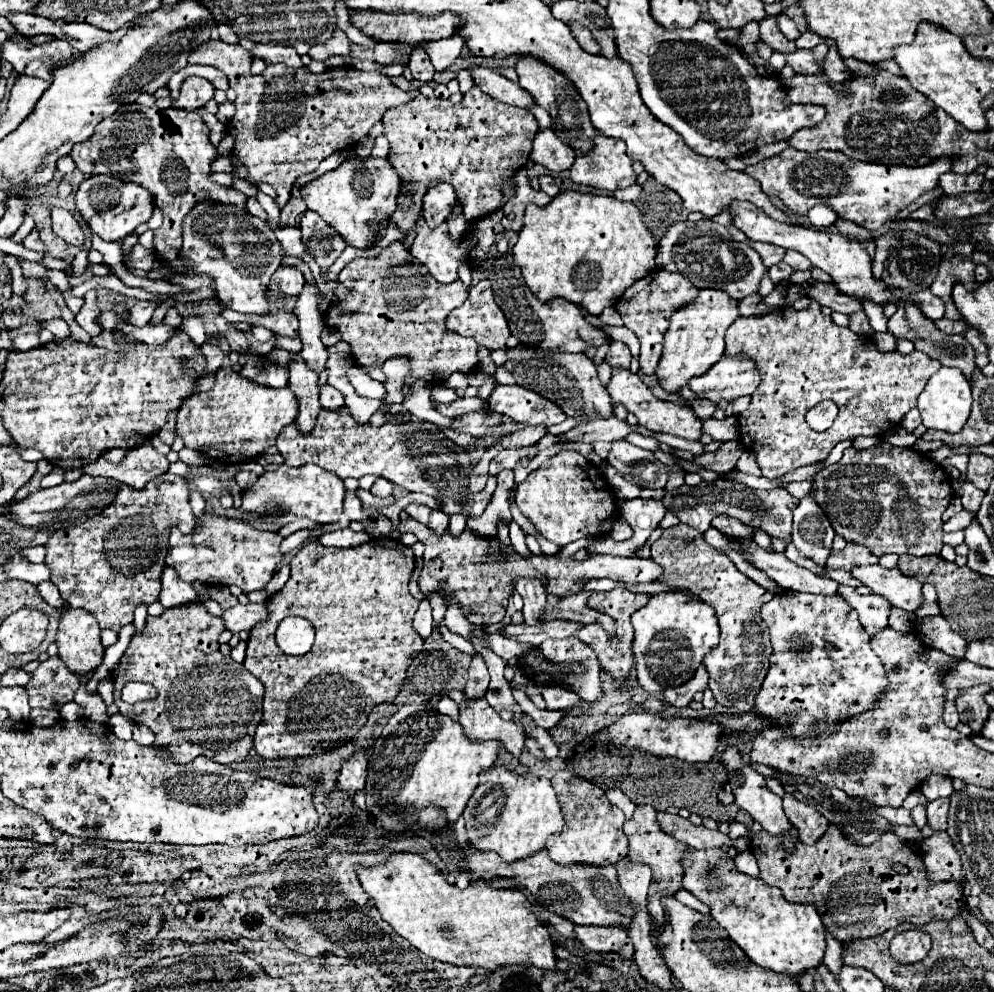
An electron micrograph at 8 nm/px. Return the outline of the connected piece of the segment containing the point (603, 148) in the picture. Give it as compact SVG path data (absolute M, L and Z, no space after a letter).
M597 134L589 152L575 150L575 162L569 170L577 184L615 192L617 188L633 186L637 174L631 168L631 158L625 152L625 142Z

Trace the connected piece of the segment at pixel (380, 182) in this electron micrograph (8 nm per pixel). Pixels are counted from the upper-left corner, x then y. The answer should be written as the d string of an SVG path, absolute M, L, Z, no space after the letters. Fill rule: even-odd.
M375 156L345 160L339 168L325 172L301 188L307 208L335 226L347 244L355 248L367 248L375 240L375 232L369 228L369 224L375 224L375 230L383 232L389 214L397 208L397 194L399 176L385 158Z

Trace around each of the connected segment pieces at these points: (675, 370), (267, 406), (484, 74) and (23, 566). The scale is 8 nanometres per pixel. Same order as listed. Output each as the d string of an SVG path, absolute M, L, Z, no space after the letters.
M703 288L699 290L699 296L689 302L687 306L681 306L671 316L671 326L665 334L665 348L663 358L659 362L659 368L655 376L661 380L663 390L677 392L679 388L687 386L687 382L693 376L699 376L707 372L725 352L723 336L727 328L739 318L739 300L731 298L723 290L711 290Z
M219 368L217 384L209 392L191 396L177 414L175 434L187 448L221 460L225 464L255 458L275 444L275 438L287 422L297 418L297 398L291 388L269 388L243 378L231 368Z
M471 68L471 76L481 90L491 94L495 100L517 106L517 108L533 108L537 106L531 96L527 96L527 90L523 90L517 82L511 82L503 78L501 74L489 70L489 68Z
M13 558L7 564L7 574L9 574L9 578L19 578L19 580L25 580L25 582L31 582L31 584L39 584L43 580L49 580L51 570L49 570L49 566L45 562L31 564L27 560Z

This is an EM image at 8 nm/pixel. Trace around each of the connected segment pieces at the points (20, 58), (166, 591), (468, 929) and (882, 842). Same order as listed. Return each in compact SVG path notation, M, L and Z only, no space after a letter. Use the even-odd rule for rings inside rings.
M5 40L1 58L11 62L15 72L35 76L41 80L53 80L53 70L57 64L67 62L73 50L65 40L53 40L35 48L21 48L11 40Z
M165 566L161 572L161 592L159 592L159 602L165 608L171 606L181 606L183 602L195 602L199 600L199 596L195 594L193 586L183 582L179 578L179 574L175 574L175 570L171 566Z
M395 852L383 864L363 866L357 864L355 872L363 890L373 898L377 910L391 924L391 928L405 940L409 940L423 954L455 964L455 966L481 966L485 970L495 970L503 964L523 964L537 968L555 968L553 940L547 928L535 918L527 896L521 890L497 890L487 884L469 884L465 890L449 884L445 874L421 854Z
M829 822L827 832L811 846L799 842L797 828L789 830L789 836L795 840L793 848L787 850L783 846L783 834L767 834L765 830L757 832L751 838L751 852L755 854L759 862L759 878L771 886L777 886L783 890L785 900L789 902L805 902L813 904L825 924L825 928L839 940L849 942L855 938L871 938L879 936L889 928L895 928L903 922L921 926L929 924L933 920L953 920L961 914L961 906L965 902L963 884L961 882L931 882L927 876L927 868L923 864L921 854L911 846L909 840L899 838L893 830L885 830L877 842L871 846L857 846L845 838L841 830L835 830L835 824ZM893 862L901 862L909 868L907 874L897 874L893 870Z

